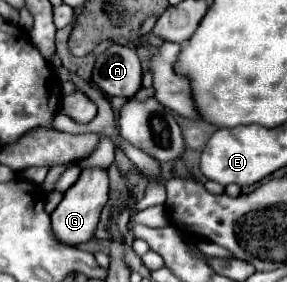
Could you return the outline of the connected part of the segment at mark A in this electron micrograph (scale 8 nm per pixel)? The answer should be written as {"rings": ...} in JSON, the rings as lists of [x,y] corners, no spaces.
{"rings":[[[112,44],[96,58],[90,82],[108,96],[132,98],[142,86],[142,66],[136,50]]]}

